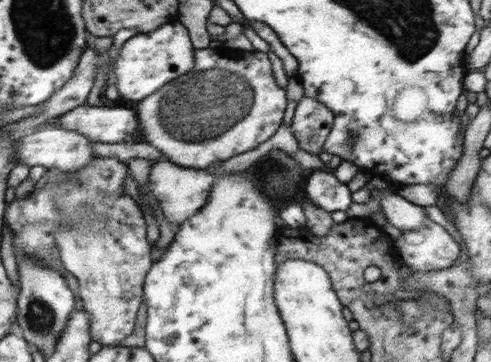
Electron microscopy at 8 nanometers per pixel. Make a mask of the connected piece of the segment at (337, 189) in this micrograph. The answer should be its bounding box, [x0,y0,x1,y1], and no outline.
[306,170,353,211]

